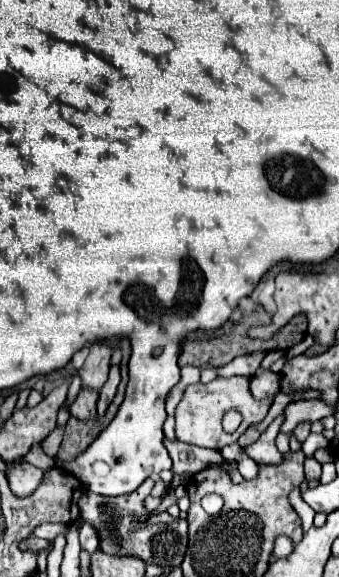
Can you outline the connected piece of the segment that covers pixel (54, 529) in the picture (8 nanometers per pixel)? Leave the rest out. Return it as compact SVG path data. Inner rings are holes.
M41 523L33 529L35 537L49 539L49 541L53 541L59 533L67 533L67 525L63 525L63 523Z

